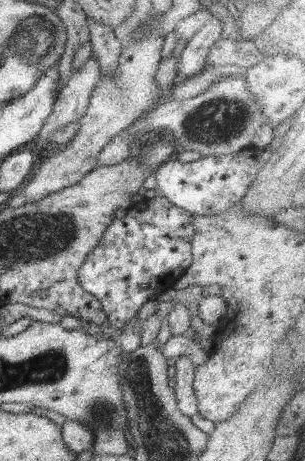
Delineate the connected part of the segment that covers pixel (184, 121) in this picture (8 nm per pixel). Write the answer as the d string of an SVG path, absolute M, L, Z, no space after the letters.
M239 75L225 77L221 83L213 83L205 93L193 97L193 99L162 100L152 109L149 109L139 117L131 126L128 126L121 133L117 134L97 156L97 166L115 166L127 160L135 153L134 146L138 140L136 135L143 137L158 136L162 131L171 132L175 137L174 143L180 151L198 151L202 157L222 156L229 153L239 153L244 148L250 147L251 141L257 131L266 124L266 117L261 107L257 106L255 97L249 93L247 83L239 79Z

